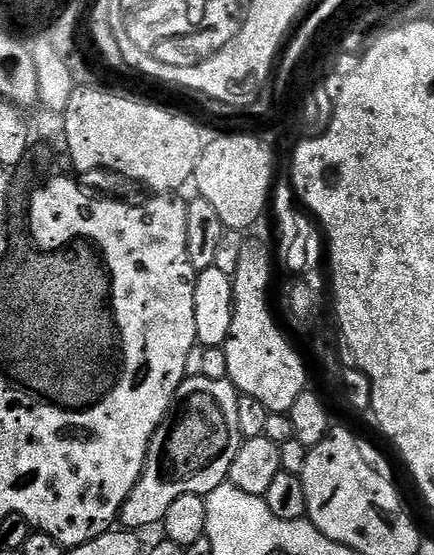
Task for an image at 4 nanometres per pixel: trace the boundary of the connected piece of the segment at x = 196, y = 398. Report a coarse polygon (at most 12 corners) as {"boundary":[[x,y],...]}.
{"boundary":[[179,385],[119,516],[138,533],[229,478],[239,392]]}

